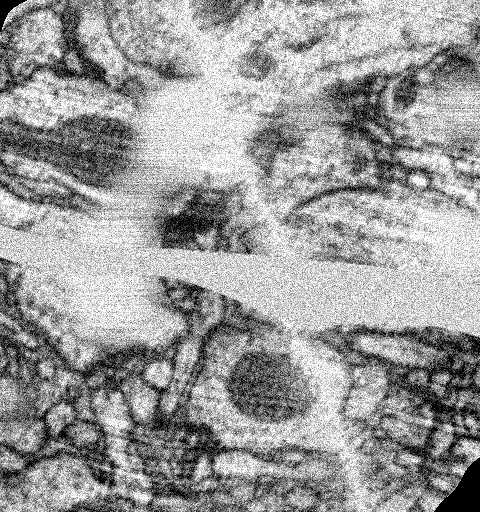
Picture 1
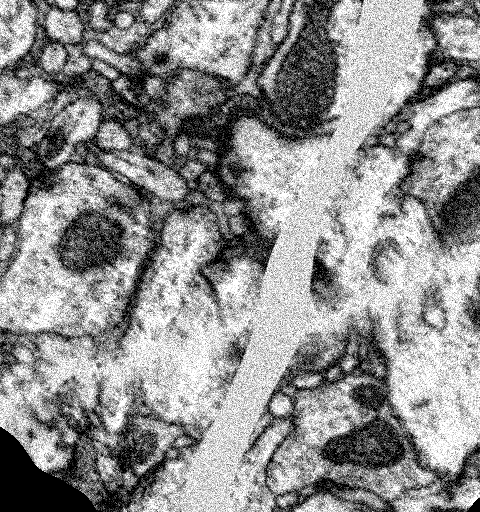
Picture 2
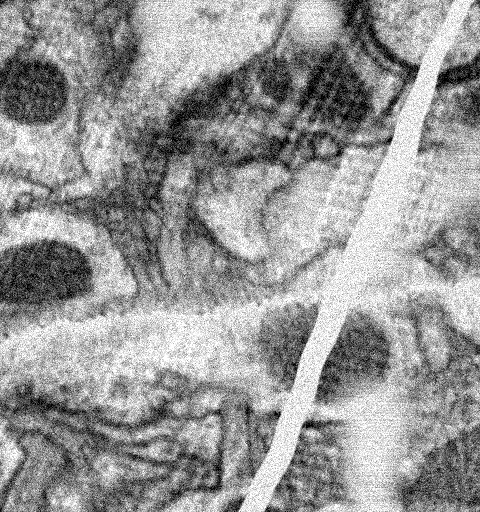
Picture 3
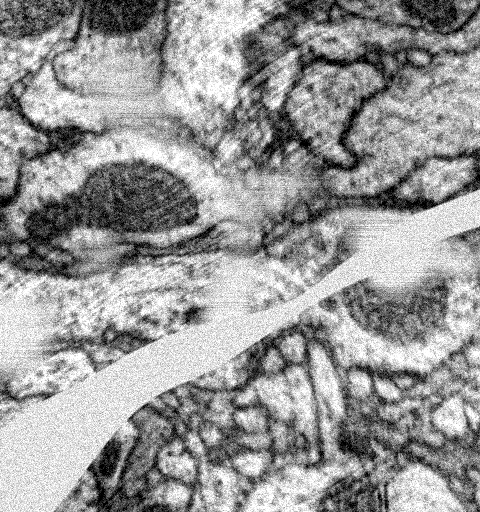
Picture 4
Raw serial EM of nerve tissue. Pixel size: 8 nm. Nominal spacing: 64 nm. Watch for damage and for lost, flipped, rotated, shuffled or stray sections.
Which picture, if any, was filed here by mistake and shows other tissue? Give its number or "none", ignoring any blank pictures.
none

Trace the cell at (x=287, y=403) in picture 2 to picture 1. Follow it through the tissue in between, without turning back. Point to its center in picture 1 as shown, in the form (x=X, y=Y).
(x=418, y=182)

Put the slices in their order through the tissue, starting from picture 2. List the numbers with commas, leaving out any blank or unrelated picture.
2, 1, 4, 3

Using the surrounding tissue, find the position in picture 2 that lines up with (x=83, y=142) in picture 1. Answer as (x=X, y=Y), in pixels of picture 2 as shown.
(x=317, y=65)

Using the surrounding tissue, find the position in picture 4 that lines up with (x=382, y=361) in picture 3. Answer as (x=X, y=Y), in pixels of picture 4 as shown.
(x=443, y=301)

